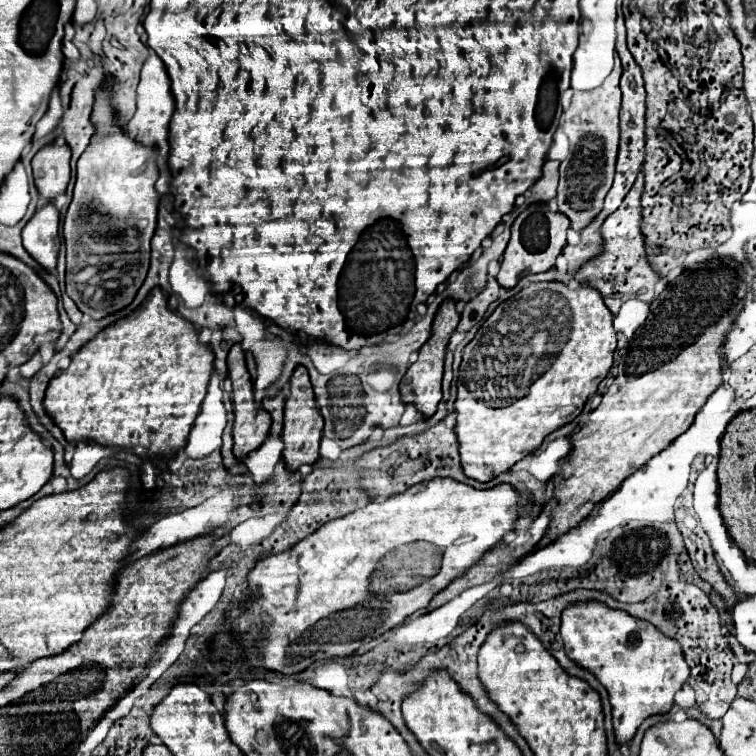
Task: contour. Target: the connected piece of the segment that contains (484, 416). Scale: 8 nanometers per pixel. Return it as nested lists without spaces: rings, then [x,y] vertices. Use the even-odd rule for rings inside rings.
[[[561,282],[561,288],[563,286],[569,288],[569,292],[561,292],[561,296],[573,304],[571,326],[565,330],[565,344],[561,344],[561,352],[553,356],[553,364],[549,364],[549,368],[525,388],[525,396],[509,400],[509,404],[485,404],[485,400],[473,400],[473,392],[469,392],[465,384],[457,384],[455,430],[465,476],[489,482],[497,474],[509,470],[525,454],[537,450],[547,434],[575,420],[587,398],[597,392],[599,382],[607,376],[617,346],[613,314],[603,302],[601,292],[593,292],[589,284],[577,284],[577,288],[571,288],[571,284]]]

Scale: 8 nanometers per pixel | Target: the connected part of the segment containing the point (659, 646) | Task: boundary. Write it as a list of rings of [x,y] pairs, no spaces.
[[[597,600],[565,608],[561,616],[561,638],[567,656],[591,670],[607,688],[619,744],[629,742],[647,716],[669,712],[675,692],[689,678],[689,666],[677,640],[665,636],[653,624]]]

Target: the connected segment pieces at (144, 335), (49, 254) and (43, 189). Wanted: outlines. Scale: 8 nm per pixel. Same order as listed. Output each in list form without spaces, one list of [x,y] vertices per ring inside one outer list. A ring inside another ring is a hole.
[[[155,286],[135,312],[99,330],[81,352],[73,354],[69,368],[49,382],[43,404],[69,442],[95,440],[107,446],[125,446],[141,458],[153,454],[175,454],[185,446],[187,434],[207,394],[213,358],[211,348],[199,342],[199,332],[193,324],[169,310],[167,296],[159,286]]]
[[[45,204],[37,208],[33,218],[25,224],[21,236],[23,246],[29,254],[47,270],[55,270],[59,252],[59,212],[55,204]]]
[[[61,138],[43,146],[35,154],[31,162],[35,186],[47,202],[53,202],[57,194],[65,192],[71,178],[69,160],[71,160],[69,144],[65,144],[65,140]]]

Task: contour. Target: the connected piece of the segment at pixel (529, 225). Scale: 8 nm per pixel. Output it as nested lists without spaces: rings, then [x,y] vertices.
[[[547,202],[529,204],[511,224],[511,240],[501,258],[501,270],[497,274],[497,282],[503,288],[513,288],[517,280],[525,274],[549,270],[567,242],[567,228],[569,228],[569,218],[561,212],[553,212]]]

